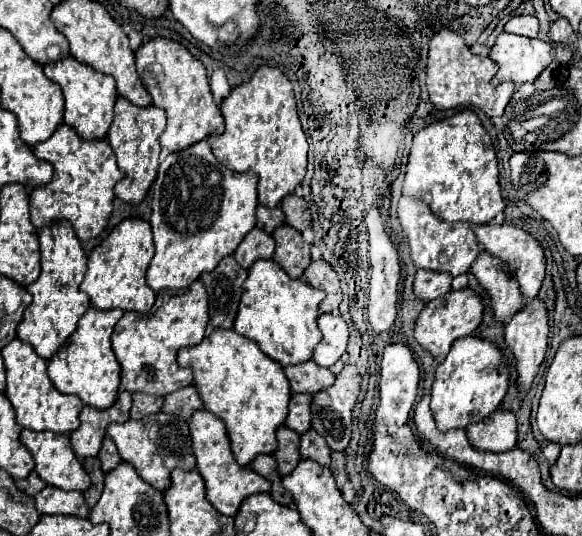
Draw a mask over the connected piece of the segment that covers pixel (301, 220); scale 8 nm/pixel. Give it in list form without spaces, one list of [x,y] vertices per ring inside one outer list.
[[[288,194],[280,208],[284,210],[286,214],[286,224],[296,228],[298,232],[304,232],[310,224],[312,224],[312,216],[310,216],[310,208],[308,208],[308,202],[296,194]]]

